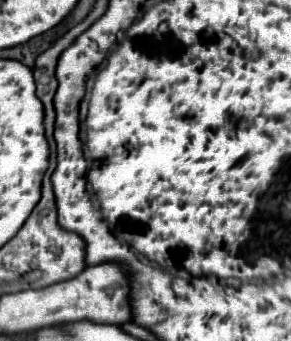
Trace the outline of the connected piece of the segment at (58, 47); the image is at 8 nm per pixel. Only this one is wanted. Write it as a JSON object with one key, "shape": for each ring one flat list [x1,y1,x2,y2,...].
{"shape":[[88,16,82,24,78,24,78,26,74,26,66,36,62,36,52,48,48,48,44,54,40,54,38,58,36,58,36,66,34,66,34,80,36,80,36,94,38,94,38,98,42,100,42,104,44,104,44,108,48,110,48,112,52,112,52,108,54,108,54,104,52,104,52,98,54,98,54,92,56,92,56,88,58,88,58,80,56,80,56,76,54,76,54,72,56,72,56,62,58,62,58,56,60,56,60,52,64,52,74,40,76,40,76,36,78,34,82,34,90,24,94,24,96,22,96,18,94,16]]}

